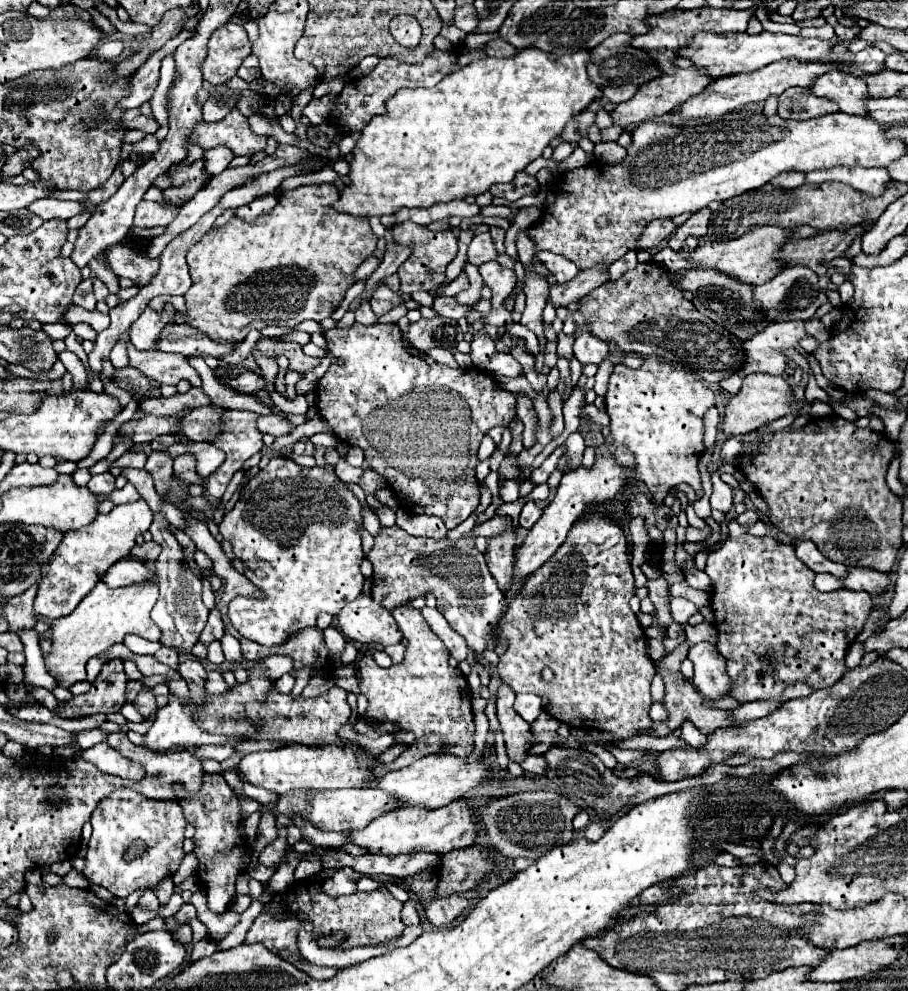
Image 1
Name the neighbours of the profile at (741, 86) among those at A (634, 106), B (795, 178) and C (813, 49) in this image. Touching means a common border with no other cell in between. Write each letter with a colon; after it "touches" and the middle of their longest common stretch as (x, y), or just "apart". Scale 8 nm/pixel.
A: touches (699, 93)
B: apart
C: touches (771, 63)

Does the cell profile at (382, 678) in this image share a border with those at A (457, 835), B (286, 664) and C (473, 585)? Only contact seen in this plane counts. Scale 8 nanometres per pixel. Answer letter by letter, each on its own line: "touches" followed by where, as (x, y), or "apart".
A: apart
B: apart
C: touches (400, 606)

